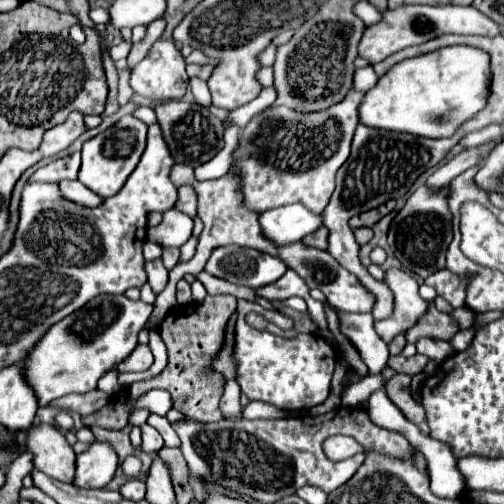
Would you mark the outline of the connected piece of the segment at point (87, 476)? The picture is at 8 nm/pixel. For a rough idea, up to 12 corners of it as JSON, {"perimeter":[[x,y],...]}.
{"perimeter":[[95,440],[77,456],[73,484],[105,488],[119,458],[109,442]]}

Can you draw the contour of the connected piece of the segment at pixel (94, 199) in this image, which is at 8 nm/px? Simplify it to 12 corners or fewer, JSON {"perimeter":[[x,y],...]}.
{"perimeter":[[79,180],[59,182],[61,194],[81,206],[93,208],[103,202],[99,194]]}

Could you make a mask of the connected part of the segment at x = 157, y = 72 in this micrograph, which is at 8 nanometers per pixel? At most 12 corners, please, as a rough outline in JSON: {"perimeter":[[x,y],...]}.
{"perimeter":[[171,40],[131,68],[129,86],[153,104],[183,98],[189,76]]}

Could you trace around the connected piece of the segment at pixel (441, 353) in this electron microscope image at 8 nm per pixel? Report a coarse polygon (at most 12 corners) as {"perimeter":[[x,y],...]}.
{"perimeter":[[420,338],[418,353],[425,354],[437,364],[454,351],[448,342]]}

